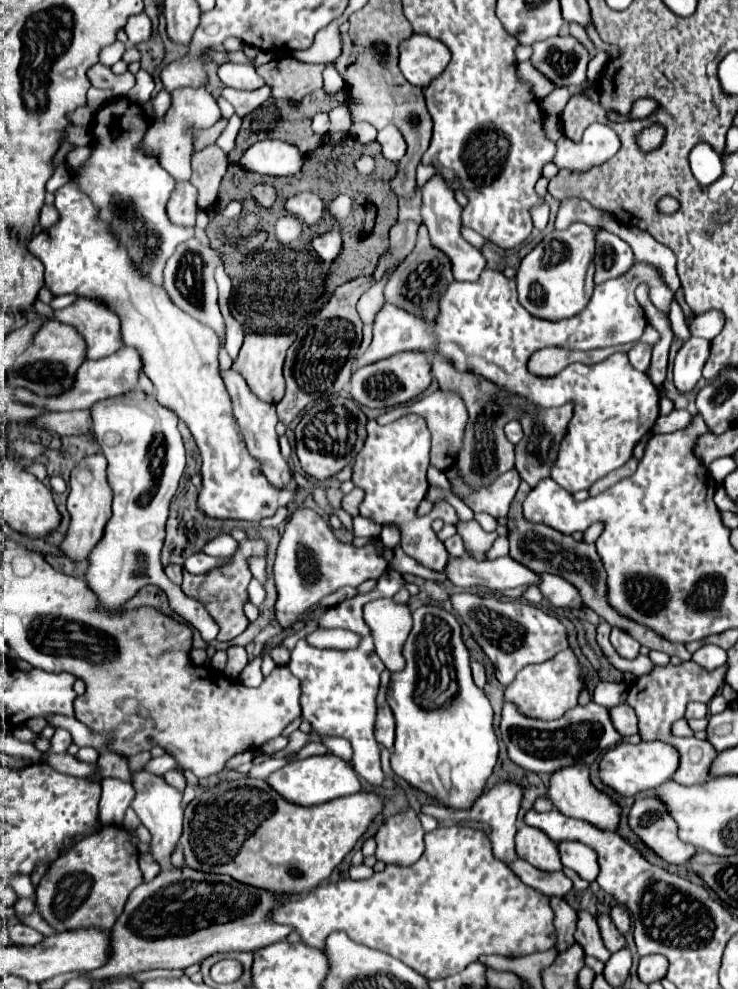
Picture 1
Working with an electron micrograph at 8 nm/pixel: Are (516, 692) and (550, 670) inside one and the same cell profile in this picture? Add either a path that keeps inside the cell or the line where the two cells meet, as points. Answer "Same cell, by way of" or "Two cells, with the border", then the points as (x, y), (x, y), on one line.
Same cell, by way of (532, 683)

